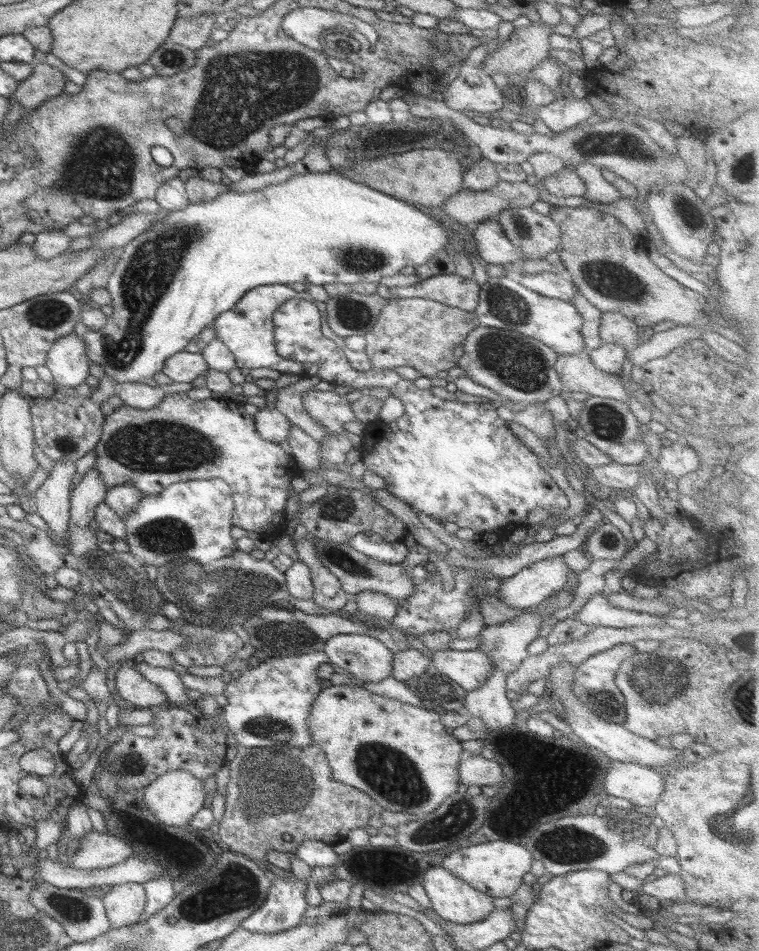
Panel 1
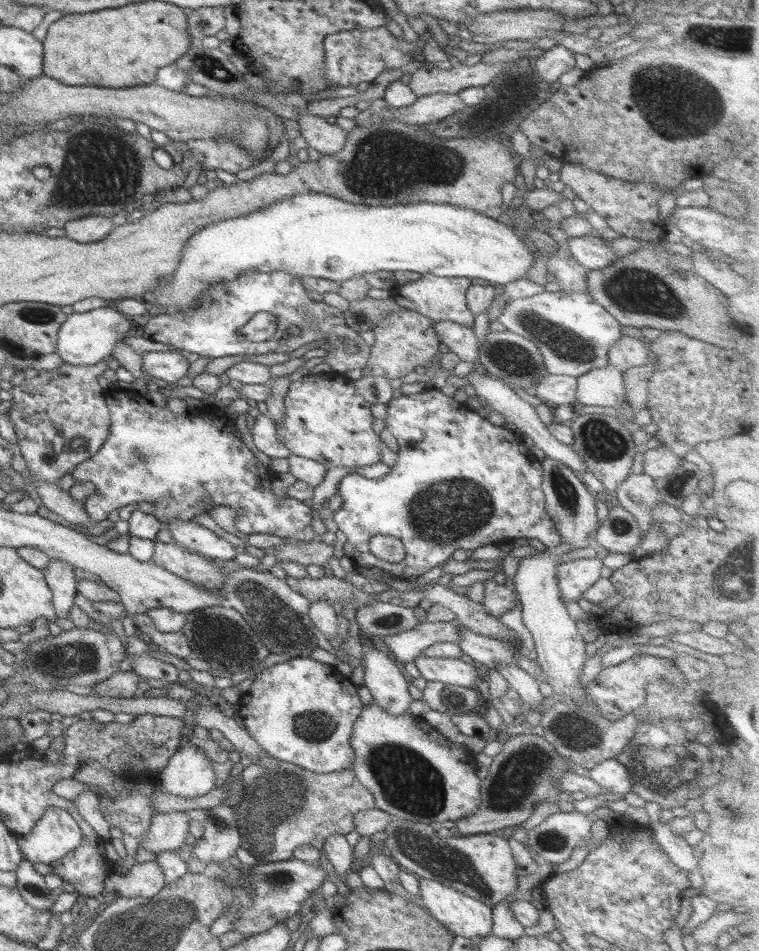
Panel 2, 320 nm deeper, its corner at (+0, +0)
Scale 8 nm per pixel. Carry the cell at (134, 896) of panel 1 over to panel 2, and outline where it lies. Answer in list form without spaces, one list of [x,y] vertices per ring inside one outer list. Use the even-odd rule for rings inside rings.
[[[155,861],[135,862],[125,875],[107,878],[108,897],[119,894],[120,897],[151,897],[165,885],[161,869]]]

